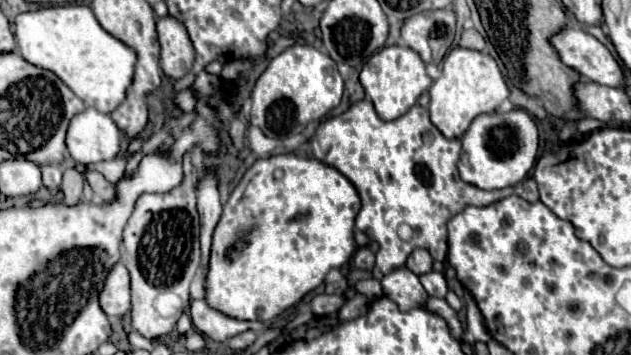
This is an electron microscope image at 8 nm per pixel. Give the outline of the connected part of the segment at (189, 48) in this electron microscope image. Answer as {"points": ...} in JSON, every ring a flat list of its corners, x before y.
{"points":[[175,17,157,19,157,33,161,45,161,69,171,79,181,79,193,69,195,49,187,29]]}

